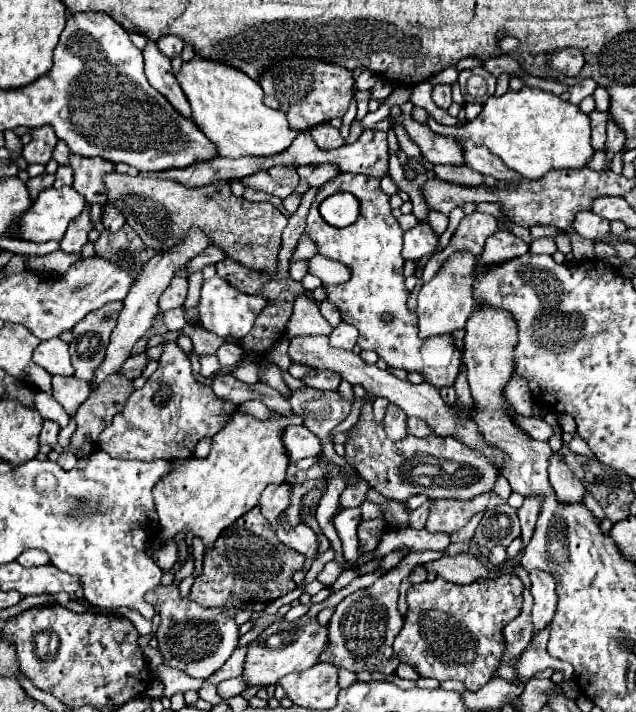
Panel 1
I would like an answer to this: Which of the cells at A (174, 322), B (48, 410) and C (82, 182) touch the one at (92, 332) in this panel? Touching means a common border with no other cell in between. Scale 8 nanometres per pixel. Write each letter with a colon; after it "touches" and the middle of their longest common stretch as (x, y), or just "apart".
A: apart
B: apart
C: apart

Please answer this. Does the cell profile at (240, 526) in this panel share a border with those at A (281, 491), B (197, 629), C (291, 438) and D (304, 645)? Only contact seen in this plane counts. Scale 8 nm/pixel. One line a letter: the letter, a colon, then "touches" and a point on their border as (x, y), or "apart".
A: touches (261, 512)
B: touches (216, 606)
C: apart
D: apart

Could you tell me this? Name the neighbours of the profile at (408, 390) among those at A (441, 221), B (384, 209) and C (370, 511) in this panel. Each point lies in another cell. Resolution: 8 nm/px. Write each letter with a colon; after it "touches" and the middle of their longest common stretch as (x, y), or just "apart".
A: apart
B: touches (431, 384)
C: apart

